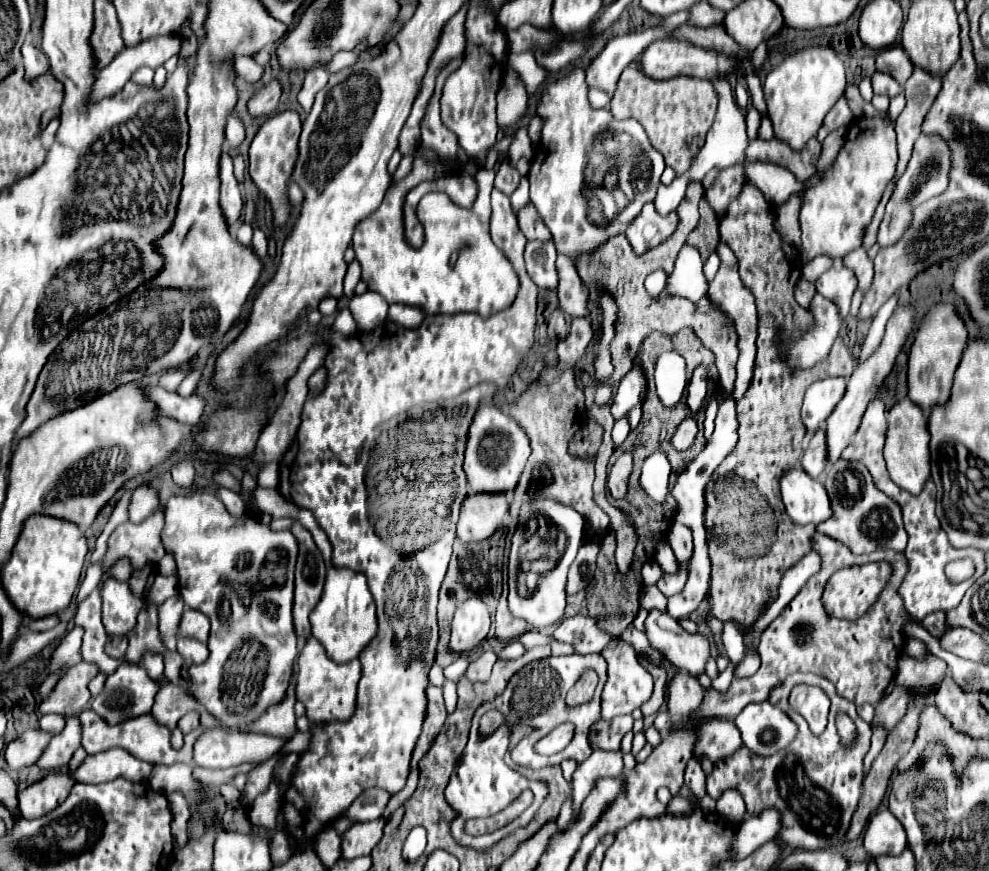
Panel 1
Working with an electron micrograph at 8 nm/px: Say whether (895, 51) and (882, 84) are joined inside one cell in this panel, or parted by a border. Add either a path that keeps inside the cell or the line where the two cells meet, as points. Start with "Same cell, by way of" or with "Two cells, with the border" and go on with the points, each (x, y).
Two cells, with the border (876, 70), (880, 71), (881, 73), (892, 75), (893, 79), (895, 79), (897, 83), (900, 83), (902, 86), (904, 86)

